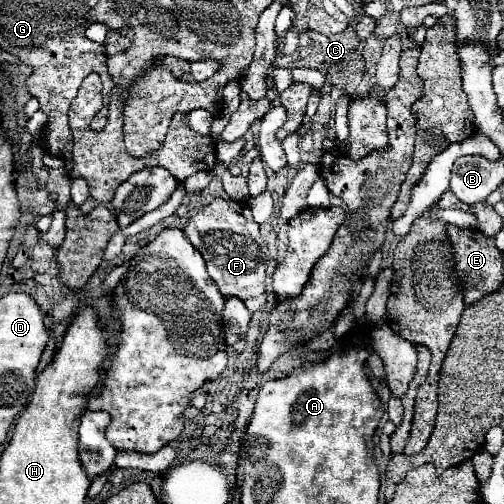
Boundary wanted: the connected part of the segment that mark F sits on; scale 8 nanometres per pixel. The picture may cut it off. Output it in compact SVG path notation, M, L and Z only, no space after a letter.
M216 198L200 212L190 216L186 230L186 238L206 260L206 268L210 278L218 284L224 298L240 298L250 312L262 308L266 300L266 260L268 248L260 236L258 224L252 220L252 212L244 202L222 200Z

